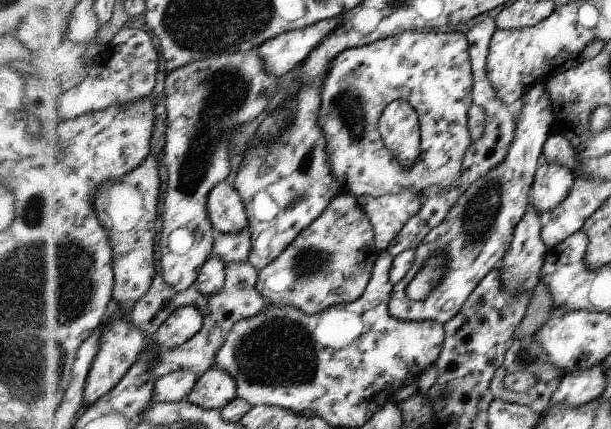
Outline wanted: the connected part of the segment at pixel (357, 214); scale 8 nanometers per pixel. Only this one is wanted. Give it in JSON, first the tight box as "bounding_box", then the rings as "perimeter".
{"bounding_box":[259,193,382,315],"perimeter":[[[337,193],[338,197],[330,203],[329,207],[325,210],[325,213],[313,223],[312,226],[306,227],[304,231],[296,239],[294,243],[281,255],[280,258],[276,259],[274,263],[271,263],[265,270],[259,271],[259,290],[267,297],[270,303],[274,305],[293,305],[300,311],[306,312],[306,315],[320,314],[321,311],[326,311],[330,306],[342,305],[342,303],[352,303],[360,299],[365,294],[366,286],[370,285],[373,279],[374,266],[377,265],[378,258],[381,257],[382,250],[378,251],[376,245],[374,245],[374,233],[372,223],[363,209],[357,202],[357,196],[352,193]]]}

